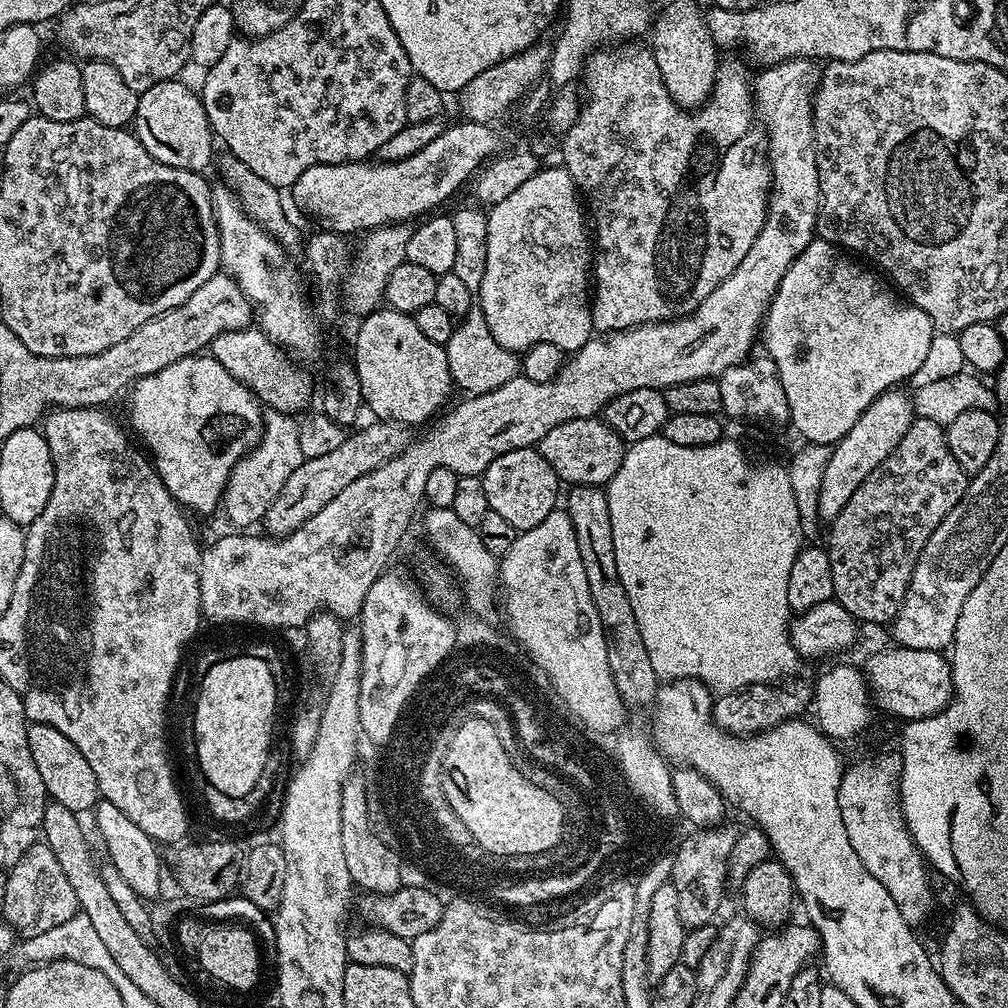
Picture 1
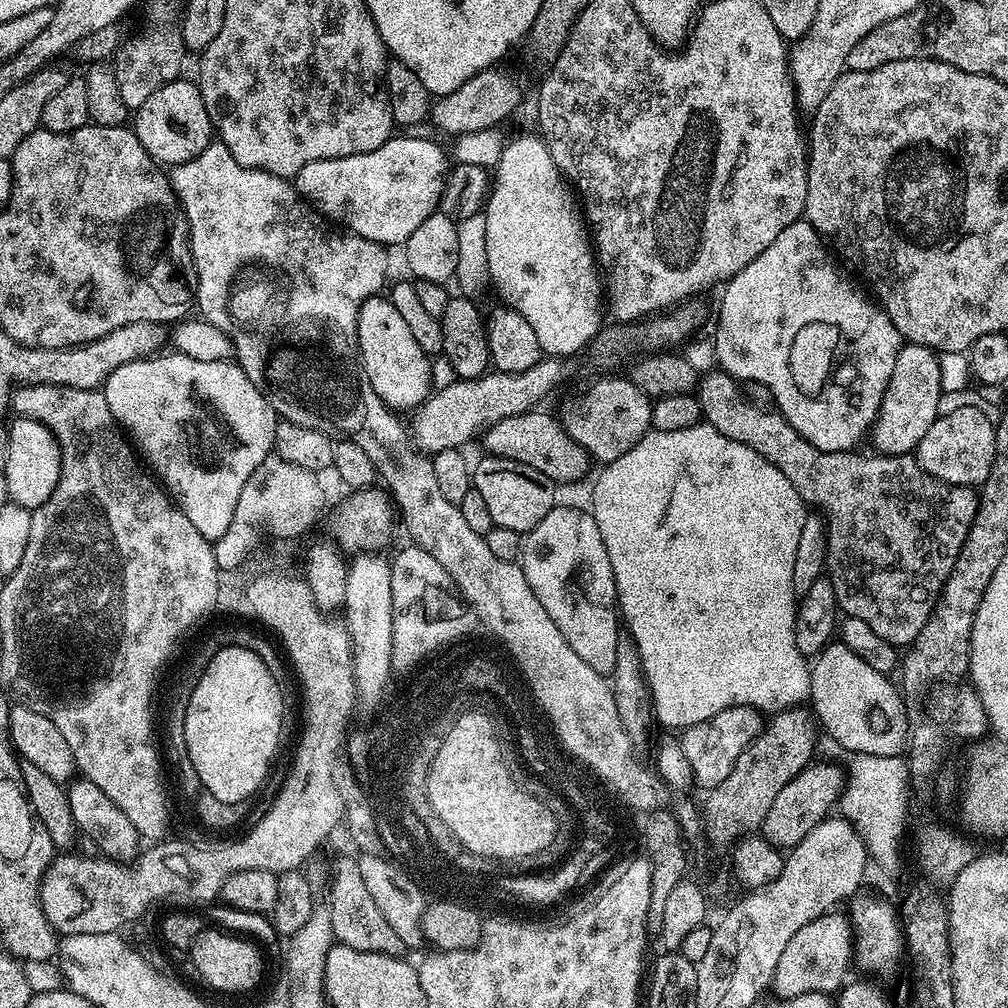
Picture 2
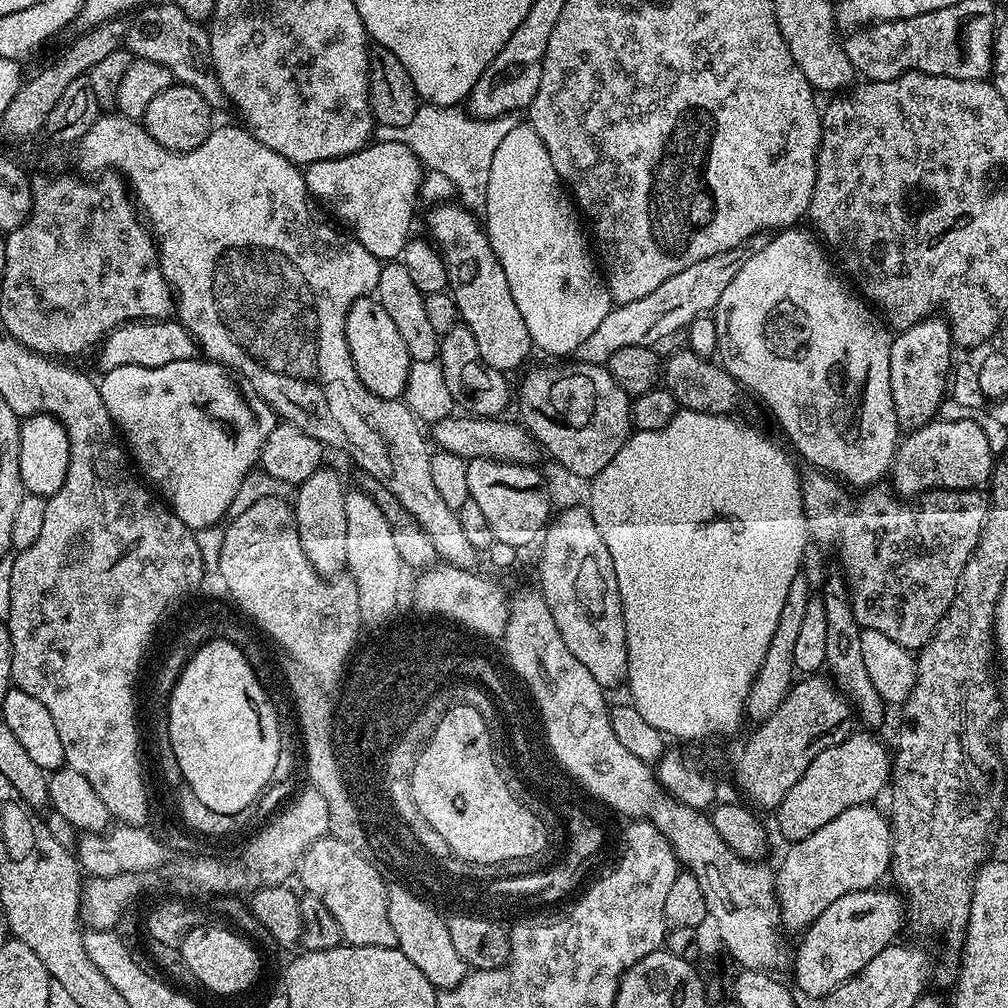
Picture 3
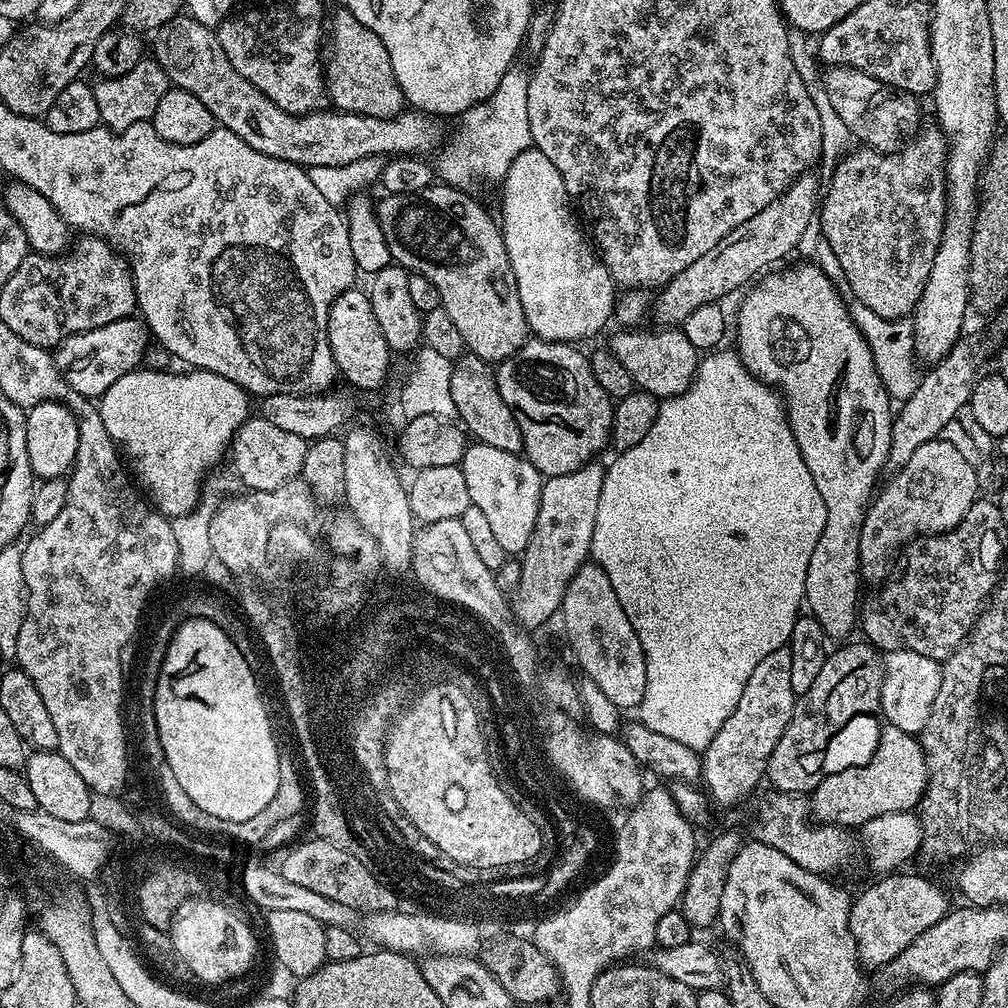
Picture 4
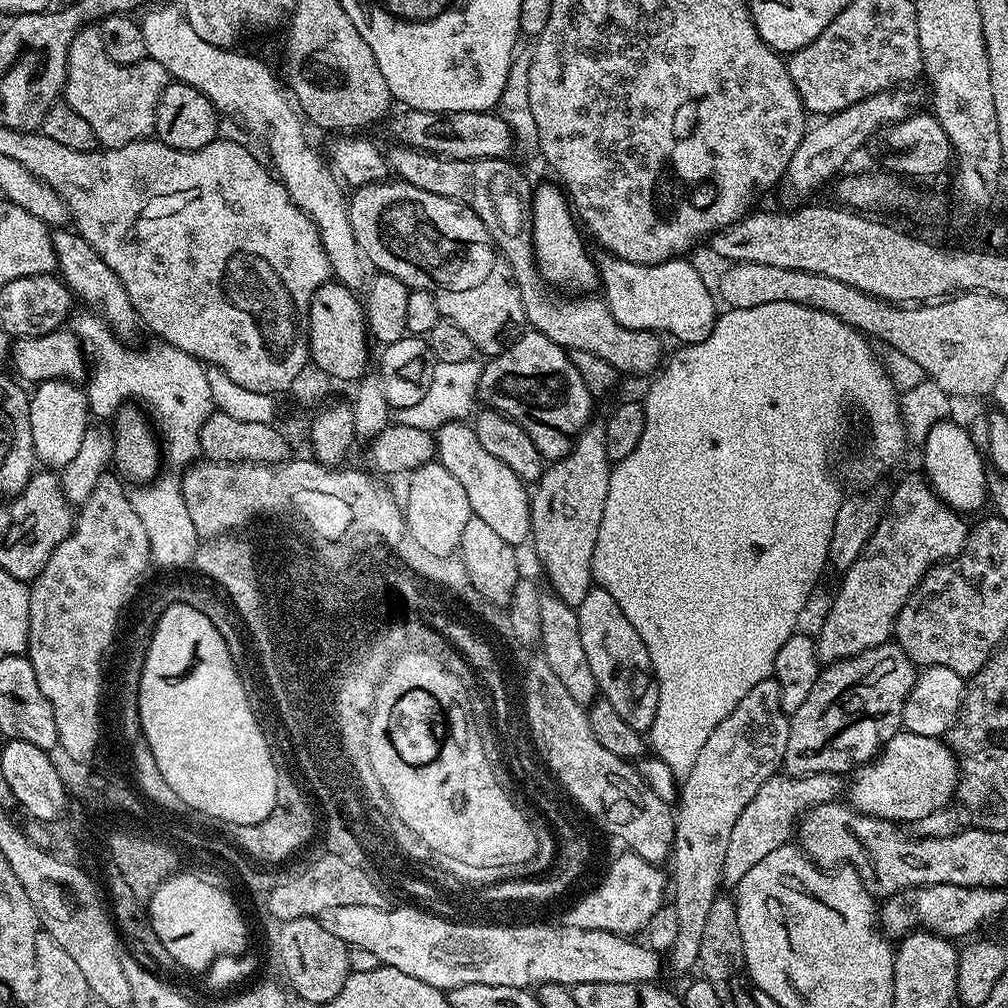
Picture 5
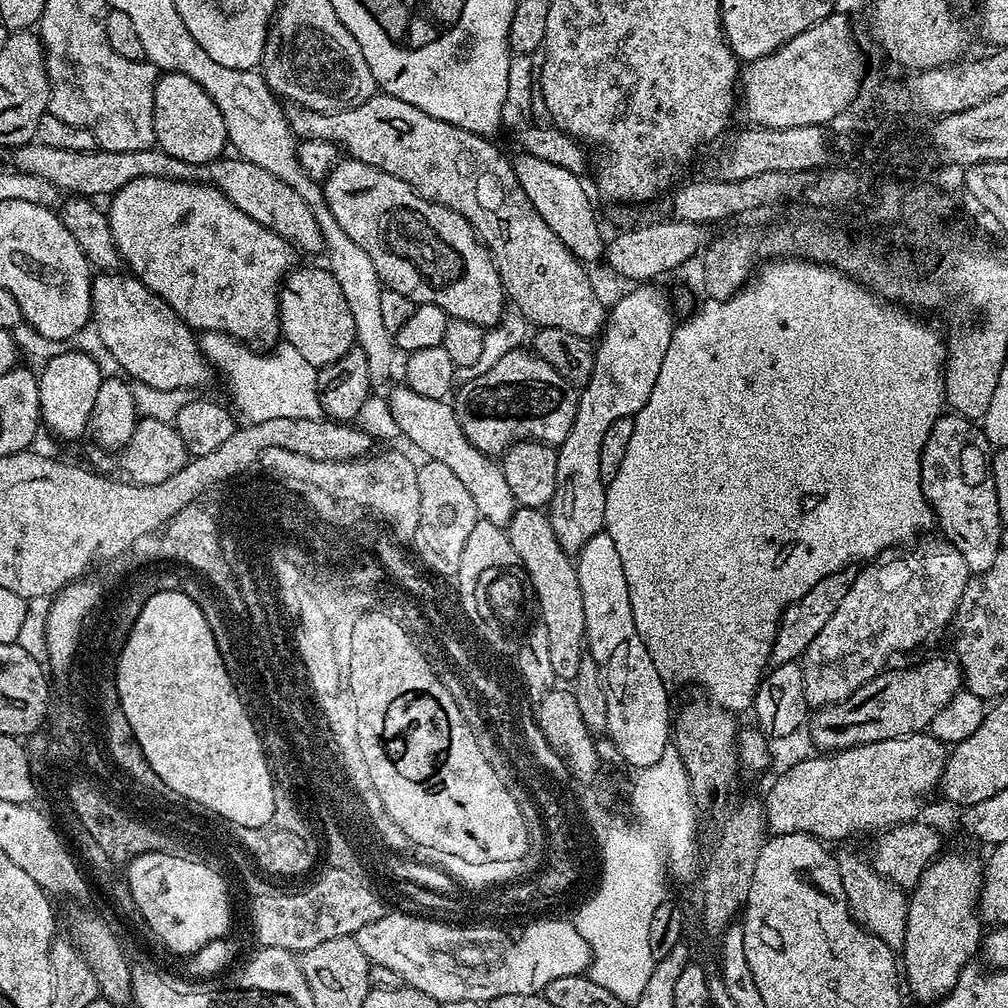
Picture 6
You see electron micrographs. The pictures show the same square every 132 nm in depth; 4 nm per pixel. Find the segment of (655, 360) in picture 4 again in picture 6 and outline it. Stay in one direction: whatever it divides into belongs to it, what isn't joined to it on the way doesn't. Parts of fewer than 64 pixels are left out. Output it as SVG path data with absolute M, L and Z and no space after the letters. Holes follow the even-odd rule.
M377 94L371 96L366 102L362 102L353 108L347 108L341 112L319 112L318 110L310 110L301 104L289 103L286 108L288 114L288 125L290 130L300 140L325 140L331 144L339 145L344 148L349 157L358 162L366 162L370 166L374 166L378 170L382 170L386 174L390 174L394 178L398 178L402 182L406 182L406 186L410 186L420 196L432 201L435 204L444 205L450 210L454 210L458 214L462 214L462 218L466 218L466 222L470 222L470 226L475 230L476 235L480 237L480 241L488 247L492 253L492 260L496 264L496 268L500 271L500 277L504 283L504 290L509 301L516 303L515 311L525 318L529 325L536 328L557 328L558 330L567 330L570 334L578 334L582 338L592 340L599 337L604 331L606 323L606 304L600 301L600 296L596 293L596 288L592 285L592 280L588 277L588 272L583 263L576 259L574 254L570 254L570 250L566 246L562 246L562 238L558 238L558 234L554 234L554 230L550 230L550 226L546 226L546 222L542 222L542 214L538 214L538 210L534 210L534 206L526 196L526 192L518 182L517 175L514 174L512 160L505 157L499 148L492 144L492 140L482 137L474 132L466 131L465 128L454 126L452 123L442 122L441 119L434 119L422 110L418 110L418 106L410 106L410 102L402 102L402 98L394 98L393 96L385 96Z

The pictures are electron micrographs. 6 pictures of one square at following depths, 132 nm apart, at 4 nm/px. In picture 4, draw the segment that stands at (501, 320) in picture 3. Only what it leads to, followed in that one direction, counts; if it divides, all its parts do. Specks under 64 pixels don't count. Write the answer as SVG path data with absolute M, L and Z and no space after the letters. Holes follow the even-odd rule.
M433 184L414 194L385 195L384 201L375 205L376 218L382 226L386 246L393 261L409 273L420 272L438 289L440 306L458 325L464 347L471 355L489 362L510 358L530 339L522 298L518 298L518 282L506 254L506 242L497 217L492 216L465 189L445 184Z

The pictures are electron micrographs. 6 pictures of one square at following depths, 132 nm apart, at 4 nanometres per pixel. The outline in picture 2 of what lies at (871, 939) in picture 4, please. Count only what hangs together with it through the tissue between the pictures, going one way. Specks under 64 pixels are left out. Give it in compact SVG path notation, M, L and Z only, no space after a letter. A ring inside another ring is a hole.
M833 910L826 916L814 918L814 922L806 922L806 926L802 926L802 930L790 938L786 950L782 950L782 958L778 958L770 985L771 991L776 991L781 1001L811 992L832 994L845 983L848 964L850 968L854 960L854 942L849 917L839 916L838 913Z

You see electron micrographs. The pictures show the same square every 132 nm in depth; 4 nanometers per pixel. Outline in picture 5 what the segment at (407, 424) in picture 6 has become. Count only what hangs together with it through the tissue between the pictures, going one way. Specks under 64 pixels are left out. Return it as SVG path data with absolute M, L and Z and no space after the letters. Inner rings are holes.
M452 420L434 432L434 452L438 462L458 478L466 498L470 498L473 516L482 518L505 542L514 546L527 541L532 534L532 501L525 481L518 478L506 462L498 462L478 442L478 434L471 423Z

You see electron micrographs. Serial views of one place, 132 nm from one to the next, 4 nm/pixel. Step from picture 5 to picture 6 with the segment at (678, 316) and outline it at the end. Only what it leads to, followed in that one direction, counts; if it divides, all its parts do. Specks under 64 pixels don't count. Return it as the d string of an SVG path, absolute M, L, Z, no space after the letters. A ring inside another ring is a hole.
M520 154L512 160L514 174L526 192L526 196L542 214L542 222L562 238L562 246L570 250L581 262L596 260L605 255L606 236L600 233L600 224L596 221L596 212L588 201L588 192L584 189L581 177L570 170L562 170L562 166L554 166L554 162L542 162L542 158L534 158L527 154Z

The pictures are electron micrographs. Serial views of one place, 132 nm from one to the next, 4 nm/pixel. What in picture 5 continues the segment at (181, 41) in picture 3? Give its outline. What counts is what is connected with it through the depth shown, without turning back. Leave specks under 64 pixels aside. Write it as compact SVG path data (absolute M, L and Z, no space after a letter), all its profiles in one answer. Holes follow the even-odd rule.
M426 110L401 111L401 116L393 115L392 132L397 136L399 143L406 148L417 148L420 152L428 152L430 155L442 156L446 159L498 159L507 157L512 146L514 137L512 128L500 114L492 110L483 112L427 112Z

